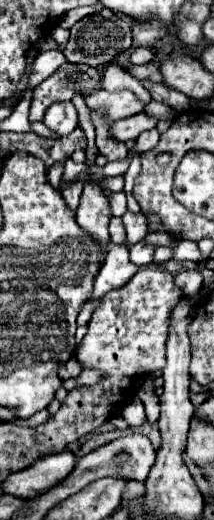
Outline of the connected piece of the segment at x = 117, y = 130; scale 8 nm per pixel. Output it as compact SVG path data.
M142 111L138 115L132 115L132 117L126 117L126 119L116 121L110 131L112 131L112 135L118 141L128 141L128 139L136 139L146 129L154 129L156 123L158 123L156 117L152 117L146 111Z

